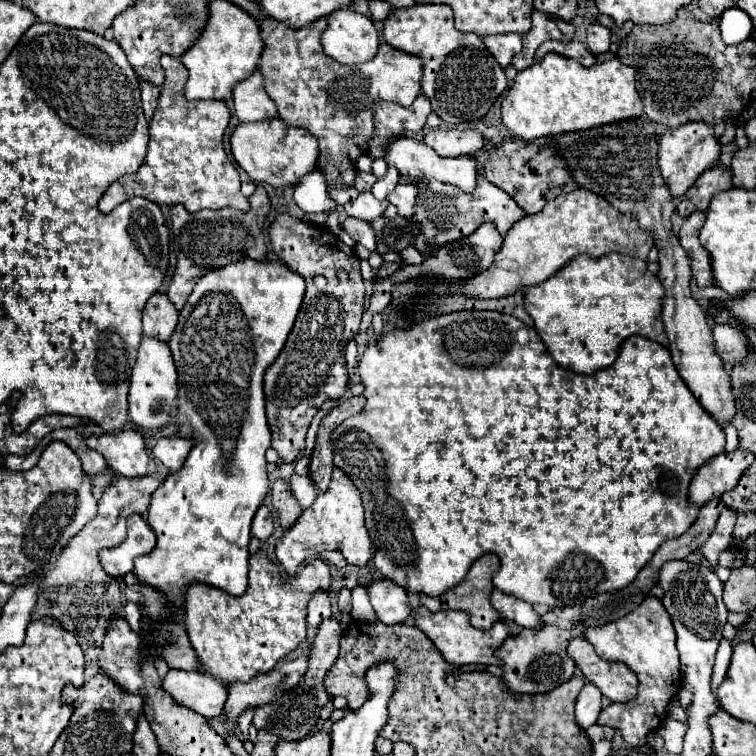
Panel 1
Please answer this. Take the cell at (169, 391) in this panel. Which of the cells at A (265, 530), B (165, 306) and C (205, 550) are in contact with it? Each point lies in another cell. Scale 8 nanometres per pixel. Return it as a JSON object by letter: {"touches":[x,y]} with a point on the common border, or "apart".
{"A":"apart","B":{"touches":[155,338]},"C":{"touches":[177,379]}}

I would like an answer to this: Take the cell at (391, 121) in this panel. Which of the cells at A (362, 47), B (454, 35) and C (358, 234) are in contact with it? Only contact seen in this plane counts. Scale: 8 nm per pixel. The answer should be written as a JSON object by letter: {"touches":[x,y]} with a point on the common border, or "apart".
{"A":"apart","B":{"touches":[429,100]},"C":"apart"}

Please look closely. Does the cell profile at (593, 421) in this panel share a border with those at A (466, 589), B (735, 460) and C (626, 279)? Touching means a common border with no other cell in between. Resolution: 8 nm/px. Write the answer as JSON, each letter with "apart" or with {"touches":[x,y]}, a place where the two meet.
{"A":{"touches":[466,574]},"B":{"touches":[692,478]},"C":{"touches":[596,370]}}

